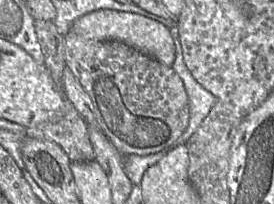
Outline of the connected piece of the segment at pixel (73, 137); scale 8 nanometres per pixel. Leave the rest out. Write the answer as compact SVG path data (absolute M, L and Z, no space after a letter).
M66 98L65 115L62 119L26 127L26 135L57 143L68 155L71 162L95 160L88 124Z

